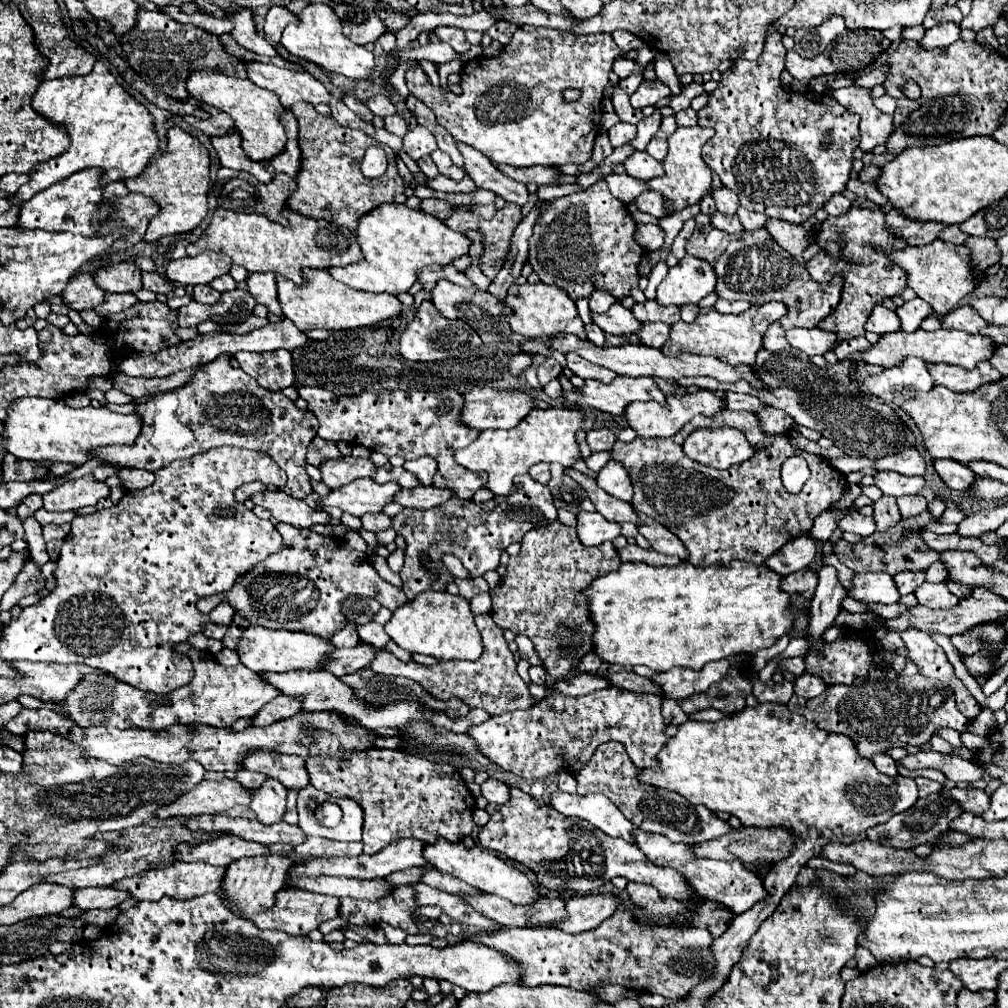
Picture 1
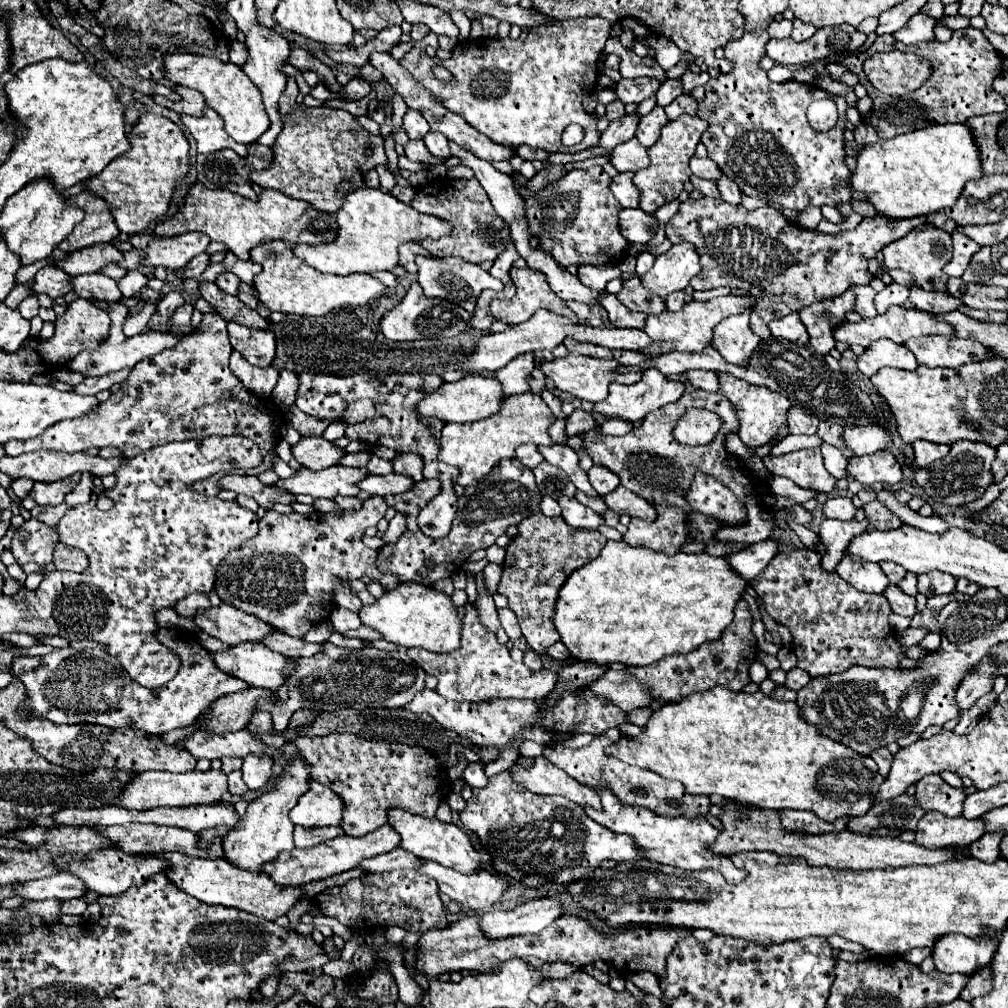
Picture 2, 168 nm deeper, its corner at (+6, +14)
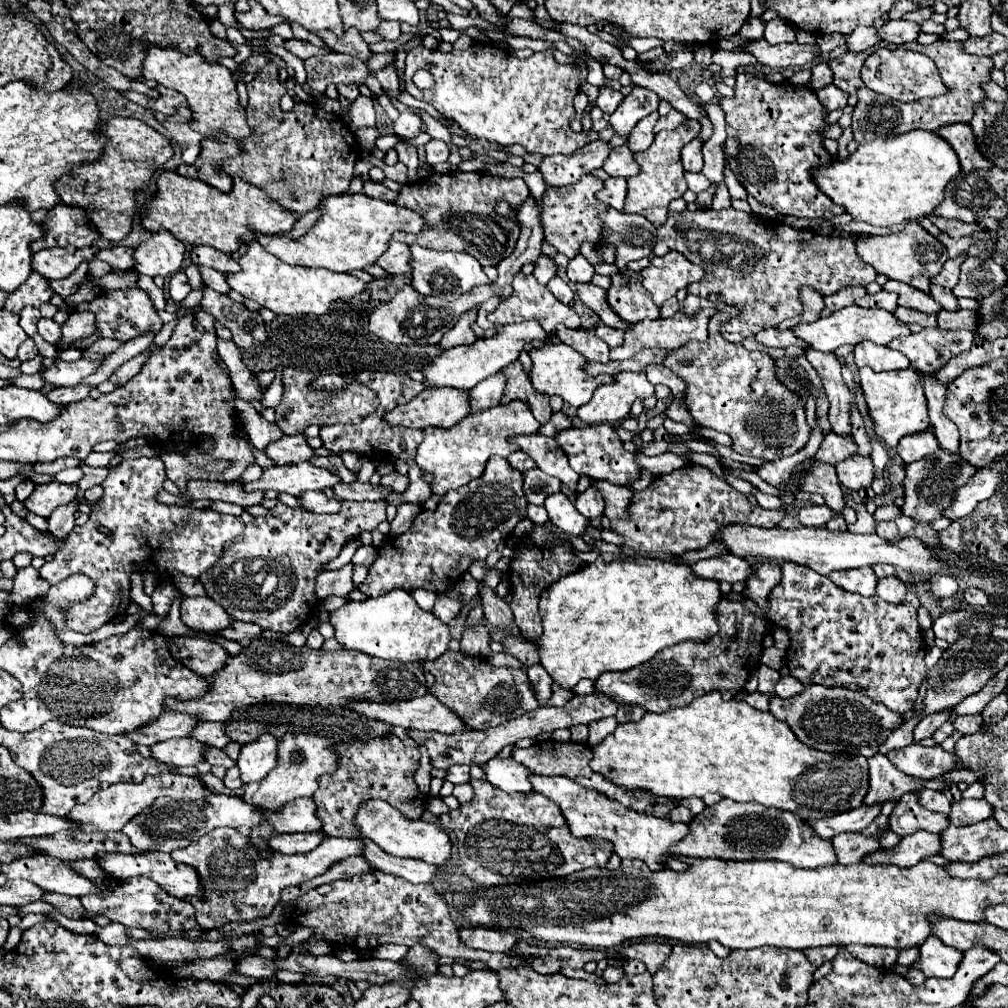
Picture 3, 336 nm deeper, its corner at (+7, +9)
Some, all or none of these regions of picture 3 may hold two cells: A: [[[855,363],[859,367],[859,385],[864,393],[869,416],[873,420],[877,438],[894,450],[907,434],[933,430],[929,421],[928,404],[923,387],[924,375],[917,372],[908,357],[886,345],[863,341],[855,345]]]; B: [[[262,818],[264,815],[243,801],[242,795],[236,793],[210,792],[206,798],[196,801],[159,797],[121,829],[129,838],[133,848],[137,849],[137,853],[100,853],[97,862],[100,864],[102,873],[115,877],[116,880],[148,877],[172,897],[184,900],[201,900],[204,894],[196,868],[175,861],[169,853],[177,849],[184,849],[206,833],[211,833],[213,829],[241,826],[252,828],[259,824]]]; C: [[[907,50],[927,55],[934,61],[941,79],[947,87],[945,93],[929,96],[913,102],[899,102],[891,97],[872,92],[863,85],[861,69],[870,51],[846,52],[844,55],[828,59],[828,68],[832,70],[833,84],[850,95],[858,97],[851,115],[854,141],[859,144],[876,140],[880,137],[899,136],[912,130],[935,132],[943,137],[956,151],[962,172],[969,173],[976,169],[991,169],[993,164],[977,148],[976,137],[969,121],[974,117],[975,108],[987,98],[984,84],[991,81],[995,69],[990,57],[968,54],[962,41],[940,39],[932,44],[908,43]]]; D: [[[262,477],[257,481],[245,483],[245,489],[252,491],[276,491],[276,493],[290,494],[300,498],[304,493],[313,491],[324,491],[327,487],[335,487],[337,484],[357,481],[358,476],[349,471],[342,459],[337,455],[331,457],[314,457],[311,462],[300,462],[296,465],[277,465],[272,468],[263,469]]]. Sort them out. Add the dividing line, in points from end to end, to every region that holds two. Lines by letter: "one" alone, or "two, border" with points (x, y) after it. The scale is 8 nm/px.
A: two, border (911, 366), (903, 369), (882, 371), (876, 371), (867, 366), (859, 368)
B: two, border (137, 852), (157, 850), (168, 854)
C: two, border (968, 123), (953, 122), (941, 126), (934, 131)
D: two, border (310, 462), (331, 470), (341, 481)

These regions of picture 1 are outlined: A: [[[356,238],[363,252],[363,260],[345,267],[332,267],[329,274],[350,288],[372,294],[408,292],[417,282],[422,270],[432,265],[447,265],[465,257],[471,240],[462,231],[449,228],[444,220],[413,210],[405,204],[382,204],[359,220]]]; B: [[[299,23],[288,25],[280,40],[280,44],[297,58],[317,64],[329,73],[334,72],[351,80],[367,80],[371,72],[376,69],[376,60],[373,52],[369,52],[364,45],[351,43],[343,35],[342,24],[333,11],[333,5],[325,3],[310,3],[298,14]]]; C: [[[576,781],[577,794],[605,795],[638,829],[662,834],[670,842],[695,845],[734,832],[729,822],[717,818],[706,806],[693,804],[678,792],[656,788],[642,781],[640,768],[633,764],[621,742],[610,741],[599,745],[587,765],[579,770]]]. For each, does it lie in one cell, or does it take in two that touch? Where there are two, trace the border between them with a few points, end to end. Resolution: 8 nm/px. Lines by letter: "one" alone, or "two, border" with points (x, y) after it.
A: one
B: one
C: one

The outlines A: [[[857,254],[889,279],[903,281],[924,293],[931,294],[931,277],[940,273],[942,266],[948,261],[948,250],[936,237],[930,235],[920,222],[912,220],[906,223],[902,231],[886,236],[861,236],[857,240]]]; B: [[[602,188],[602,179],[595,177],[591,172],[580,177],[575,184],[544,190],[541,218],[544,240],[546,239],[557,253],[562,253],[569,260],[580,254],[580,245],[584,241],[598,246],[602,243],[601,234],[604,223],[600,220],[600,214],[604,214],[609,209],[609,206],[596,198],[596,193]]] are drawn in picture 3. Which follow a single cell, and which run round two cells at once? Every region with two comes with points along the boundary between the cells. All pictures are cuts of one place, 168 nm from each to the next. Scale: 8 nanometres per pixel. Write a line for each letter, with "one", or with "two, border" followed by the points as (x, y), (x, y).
A: one
B: one

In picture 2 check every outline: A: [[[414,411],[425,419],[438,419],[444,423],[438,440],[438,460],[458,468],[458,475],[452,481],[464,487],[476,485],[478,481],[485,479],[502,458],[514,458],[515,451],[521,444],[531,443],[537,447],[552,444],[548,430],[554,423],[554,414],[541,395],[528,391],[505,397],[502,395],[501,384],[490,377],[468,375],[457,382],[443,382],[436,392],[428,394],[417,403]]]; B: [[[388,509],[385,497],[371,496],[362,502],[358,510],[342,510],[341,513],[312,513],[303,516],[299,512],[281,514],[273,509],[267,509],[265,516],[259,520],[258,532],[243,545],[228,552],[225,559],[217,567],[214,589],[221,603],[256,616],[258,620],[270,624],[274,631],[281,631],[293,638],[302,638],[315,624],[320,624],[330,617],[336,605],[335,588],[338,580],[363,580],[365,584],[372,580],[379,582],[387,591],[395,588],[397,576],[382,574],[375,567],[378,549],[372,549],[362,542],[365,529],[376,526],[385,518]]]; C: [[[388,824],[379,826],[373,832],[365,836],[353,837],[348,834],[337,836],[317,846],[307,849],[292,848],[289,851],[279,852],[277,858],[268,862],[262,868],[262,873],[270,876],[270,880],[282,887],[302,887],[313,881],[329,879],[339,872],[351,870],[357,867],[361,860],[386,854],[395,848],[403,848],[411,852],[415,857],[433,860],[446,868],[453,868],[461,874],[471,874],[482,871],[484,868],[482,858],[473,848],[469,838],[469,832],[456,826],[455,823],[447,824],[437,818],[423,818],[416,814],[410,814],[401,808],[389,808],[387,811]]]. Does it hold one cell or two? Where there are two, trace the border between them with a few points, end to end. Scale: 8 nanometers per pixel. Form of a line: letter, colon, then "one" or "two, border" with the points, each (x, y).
A: two, border (506, 397), (495, 412), (482, 419), (469, 423), (452, 421), (444, 423)
B: one
C: two, border (388, 822), (388, 825), (400, 838), (398, 844), (400, 846)

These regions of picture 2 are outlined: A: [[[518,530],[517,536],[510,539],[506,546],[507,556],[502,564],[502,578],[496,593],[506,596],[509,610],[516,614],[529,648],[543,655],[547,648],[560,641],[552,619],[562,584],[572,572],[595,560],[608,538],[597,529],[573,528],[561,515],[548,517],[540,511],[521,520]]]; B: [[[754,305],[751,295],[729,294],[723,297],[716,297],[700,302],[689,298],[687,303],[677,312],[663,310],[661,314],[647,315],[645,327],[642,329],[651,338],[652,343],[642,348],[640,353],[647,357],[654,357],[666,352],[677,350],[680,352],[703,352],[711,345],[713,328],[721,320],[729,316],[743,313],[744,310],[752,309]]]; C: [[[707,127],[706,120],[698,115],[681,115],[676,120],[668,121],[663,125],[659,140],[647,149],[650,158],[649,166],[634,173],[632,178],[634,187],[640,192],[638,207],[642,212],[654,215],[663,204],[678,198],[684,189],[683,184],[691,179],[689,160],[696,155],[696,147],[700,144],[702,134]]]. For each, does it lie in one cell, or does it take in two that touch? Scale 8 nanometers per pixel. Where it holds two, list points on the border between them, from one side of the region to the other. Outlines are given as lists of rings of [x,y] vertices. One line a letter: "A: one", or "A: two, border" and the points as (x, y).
A: one
B: one
C: one

